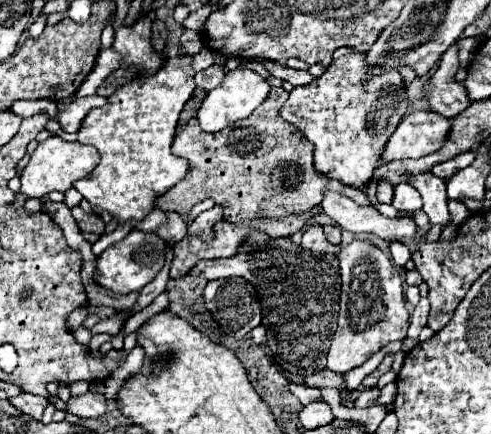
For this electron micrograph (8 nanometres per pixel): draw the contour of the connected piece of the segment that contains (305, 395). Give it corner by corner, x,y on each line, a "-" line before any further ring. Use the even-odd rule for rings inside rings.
291,383
289,389
301,401
301,405
307,405
311,401
323,401
323,395
321,395
319,389
311,389
307,385
295,385
295,383

